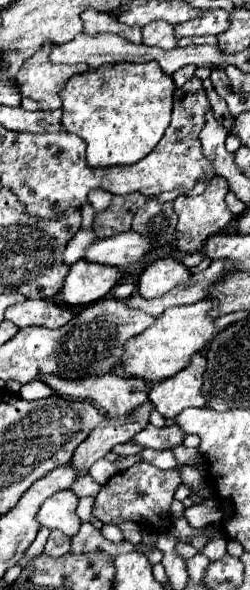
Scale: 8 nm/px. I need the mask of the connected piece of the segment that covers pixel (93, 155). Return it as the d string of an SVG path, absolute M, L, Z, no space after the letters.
M155 62L149 64L111 64L99 66L97 70L89 70L71 78L65 88L61 90L63 98L63 128L81 136L87 144L87 164L93 168L107 168L107 166L125 166L135 164L145 158L155 144L161 140L163 132L171 122L171 102L173 102L175 84L173 78L163 74Z

